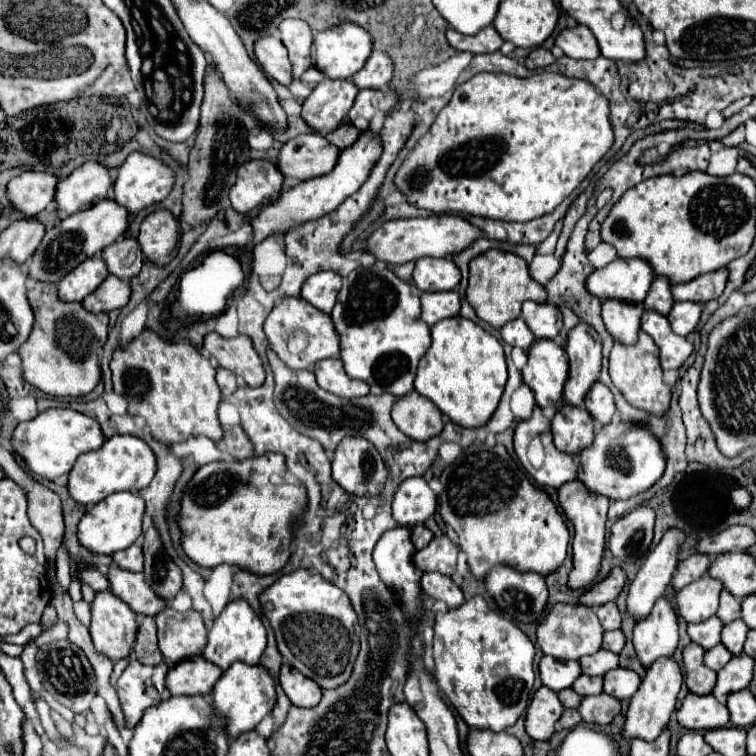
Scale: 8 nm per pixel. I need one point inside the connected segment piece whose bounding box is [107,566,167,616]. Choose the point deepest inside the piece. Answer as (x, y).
(130, 587)

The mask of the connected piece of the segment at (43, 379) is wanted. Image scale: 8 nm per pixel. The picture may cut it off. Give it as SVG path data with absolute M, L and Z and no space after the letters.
M35 282L27 292L27 298L35 314L35 324L31 336L19 348L23 360L23 378L45 394L59 398L77 398L89 394L101 380L97 352L107 340L107 314L93 314L85 310L83 304L69 304L59 300L57 286L47 282Z

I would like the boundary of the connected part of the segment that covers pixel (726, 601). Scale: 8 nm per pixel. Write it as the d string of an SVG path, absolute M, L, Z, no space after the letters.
M723 590L723 592L721 592L721 600L719 600L717 618L719 618L723 624L729 624L729 622L741 618L739 606L741 606L741 602L739 602L735 596L729 596L729 592Z

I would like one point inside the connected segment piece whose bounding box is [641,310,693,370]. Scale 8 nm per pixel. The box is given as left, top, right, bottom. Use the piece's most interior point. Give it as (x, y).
(675, 349)

